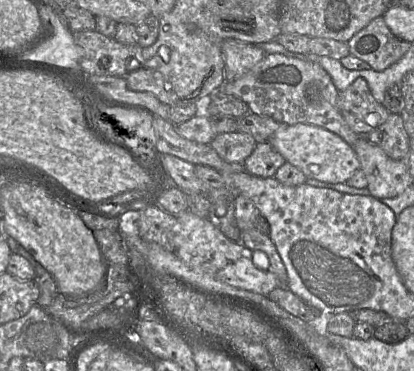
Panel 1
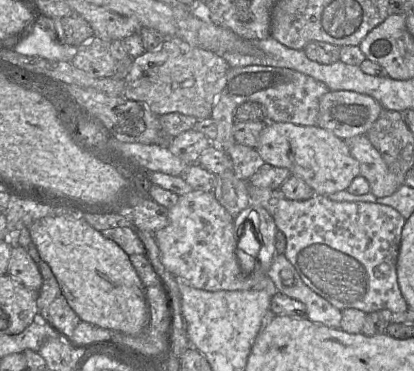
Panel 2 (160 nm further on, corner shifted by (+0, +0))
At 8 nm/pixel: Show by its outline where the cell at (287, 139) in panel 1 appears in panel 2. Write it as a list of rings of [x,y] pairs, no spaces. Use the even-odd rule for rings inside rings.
[[[267,122],[256,147],[265,163],[288,169],[303,179],[317,195],[347,190],[360,175],[358,161],[351,155],[346,141],[317,126],[302,126],[286,122]]]

